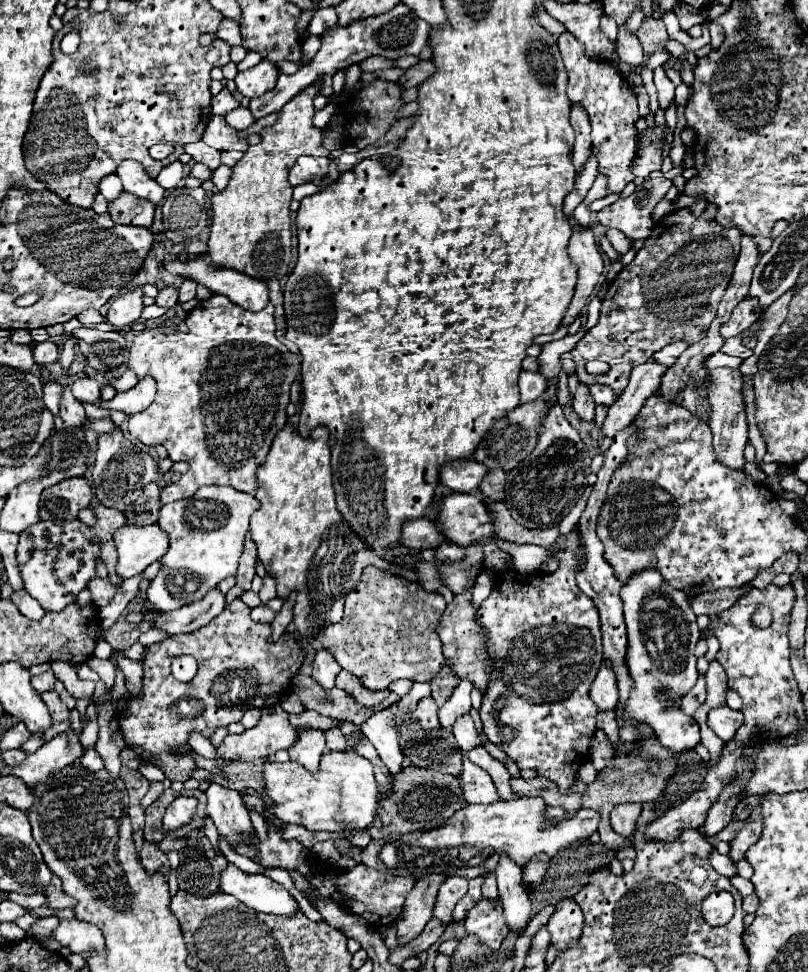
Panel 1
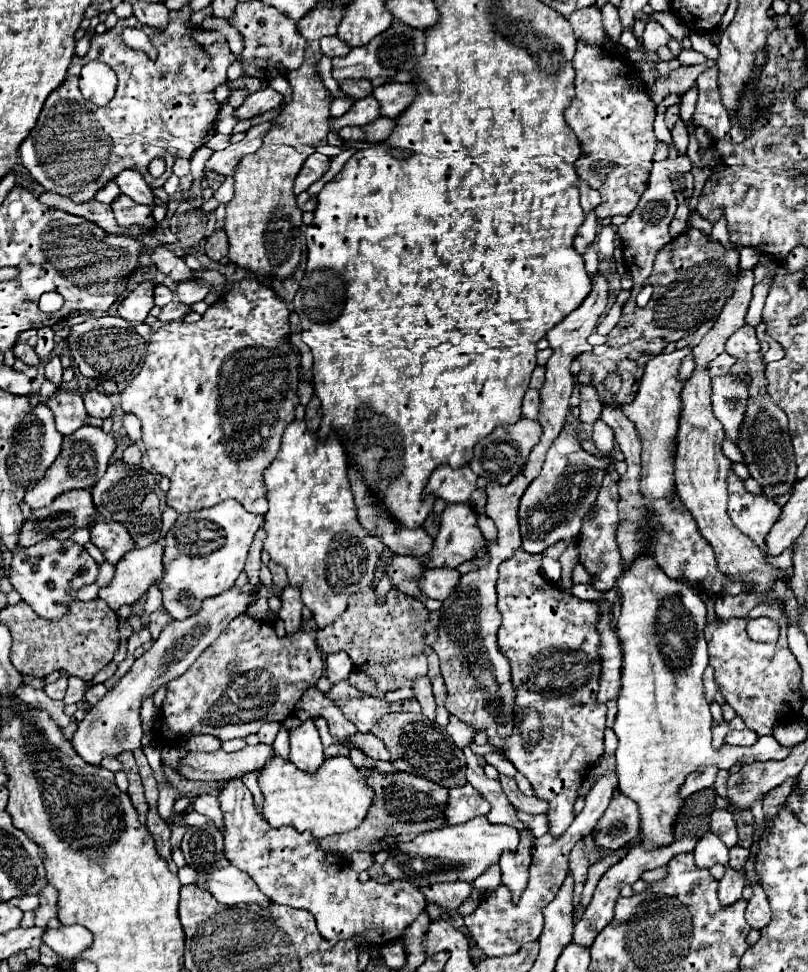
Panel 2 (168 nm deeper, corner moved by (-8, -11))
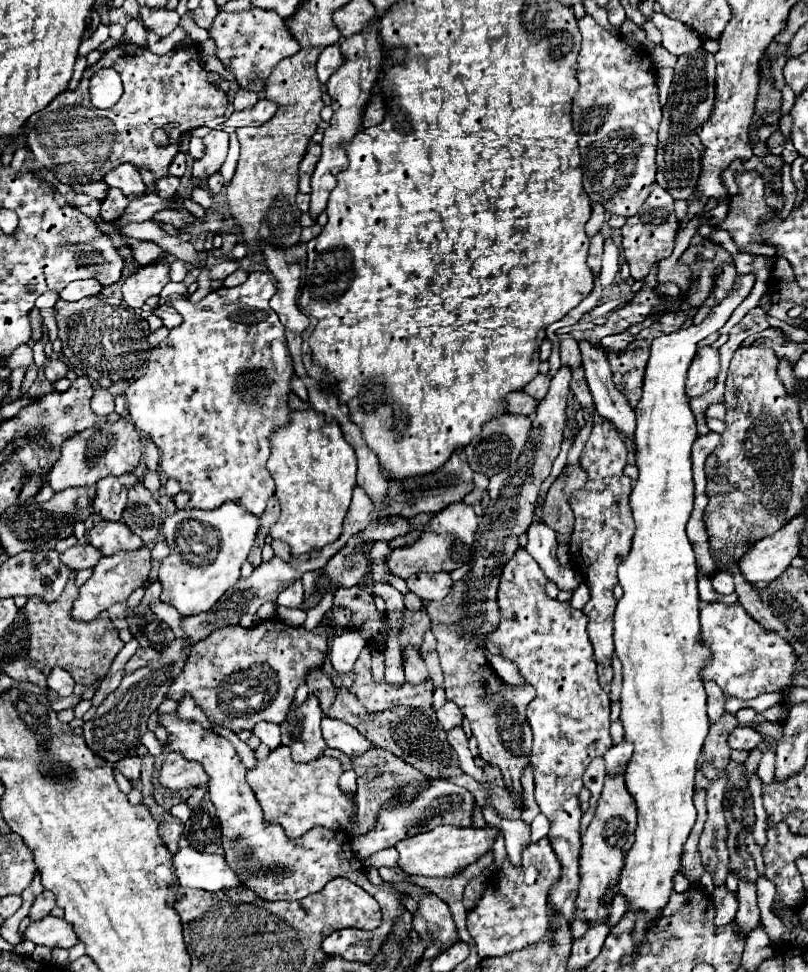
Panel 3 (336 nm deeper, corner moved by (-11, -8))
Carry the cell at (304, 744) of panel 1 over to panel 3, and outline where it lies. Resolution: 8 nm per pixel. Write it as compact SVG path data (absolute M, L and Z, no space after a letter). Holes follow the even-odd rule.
M309 694L303 704L291 704L287 722L281 724L281 738L283 744L291 748L295 762L317 760L327 748L319 728L321 720L323 712L313 694Z

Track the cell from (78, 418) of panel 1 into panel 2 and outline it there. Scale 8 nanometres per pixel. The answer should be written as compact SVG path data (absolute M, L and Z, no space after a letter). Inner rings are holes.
M82 425L80 429L76 429L68 437L68 441L62 443L60 455L48 467L48 471L44 473L44 477L34 485L34 489L28 491L28 495L24 497L24 503L32 511L36 511L36 509L48 507L64 491L70 491L70 489L90 489L106 473L114 449L116 449L116 443L114 443L114 437L112 435L106 435L98 427Z

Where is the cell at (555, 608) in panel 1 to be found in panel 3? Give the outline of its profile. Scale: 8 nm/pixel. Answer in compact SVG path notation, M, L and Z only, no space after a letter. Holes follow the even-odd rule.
M519 548L515 556L505 564L501 580L499 580L499 628L487 636L487 650L499 656L513 660L527 682L537 690L537 698L527 706L527 720L533 728L533 752L531 752L531 766L535 770L535 800L541 812L547 816L549 828L549 842L553 852L561 862L561 878L553 884L549 892L549 908L561 914L563 918L571 920L575 910L577 886L579 886L579 872L577 860L581 852L581 836L579 836L579 822L581 822L581 804L579 804L579 790L583 788L583 772L589 762L597 756L603 756L611 746L609 736L609 694L599 686L597 680L597 662L593 656L593 648L587 636L587 616L581 610L569 606L569 602L551 600L545 596L543 586L547 578L535 558L525 550Z

